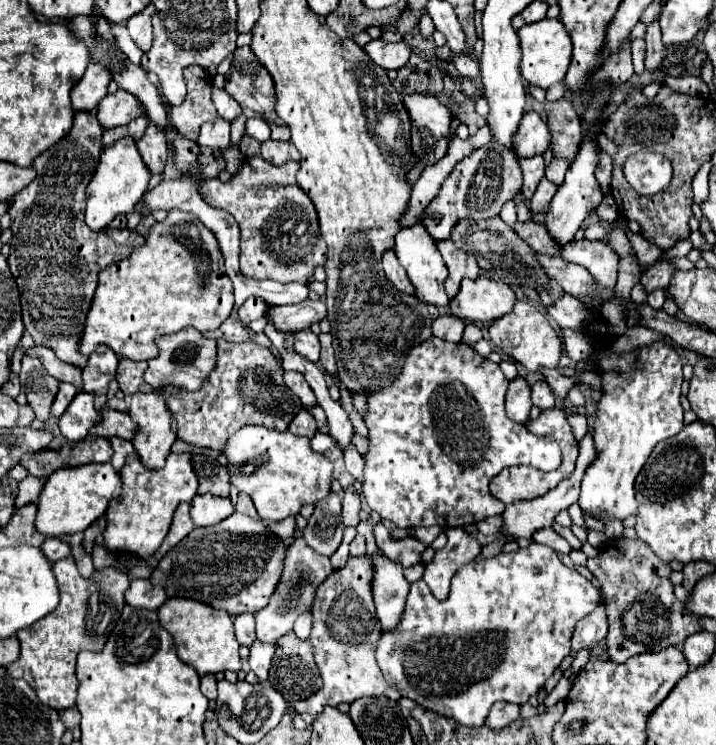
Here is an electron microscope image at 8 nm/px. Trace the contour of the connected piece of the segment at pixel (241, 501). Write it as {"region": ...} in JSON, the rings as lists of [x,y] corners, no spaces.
{"region":[[[240,493],[238,495],[238,501],[236,501],[236,511],[238,513],[244,513],[244,515],[248,515],[248,517],[252,517],[252,519],[258,519],[258,513],[256,513],[256,509],[254,509],[254,503],[250,501],[250,497],[244,493]]]}

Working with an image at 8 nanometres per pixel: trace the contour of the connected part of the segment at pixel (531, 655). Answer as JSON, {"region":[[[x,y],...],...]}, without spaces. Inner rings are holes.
{"region":[[[532,543],[530,547],[520,549],[516,553],[500,553],[496,557],[492,557],[492,559],[476,559],[470,565],[460,567],[456,571],[456,575],[454,575],[454,585],[452,585],[450,597],[444,603],[440,603],[432,595],[432,591],[424,585],[424,581],[416,581],[410,587],[410,595],[408,595],[408,601],[406,601],[406,611],[404,611],[404,617],[402,617],[402,625],[398,625],[398,629],[394,629],[394,633],[382,633],[382,637],[378,641],[378,649],[376,649],[376,661],[378,661],[380,669],[382,669],[386,681],[390,685],[394,685],[402,693],[402,697],[414,699],[416,703],[420,703],[428,711],[440,713],[444,717],[452,717],[452,719],[456,719],[458,723],[462,723],[466,727],[482,727],[486,717],[488,717],[490,707],[496,701],[508,701],[508,703],[522,705],[522,703],[528,703],[530,697],[540,691],[540,687],[546,683],[546,679],[558,669],[560,661],[566,655],[570,655],[572,631],[574,631],[574,627],[576,627],[576,623],[580,619],[584,619],[588,613],[594,611],[594,607],[598,605],[598,599],[600,599],[600,595],[598,595],[596,587],[586,577],[582,577],[578,571],[568,569],[558,559],[554,549],[550,549],[546,545],[540,545],[540,543]]]}

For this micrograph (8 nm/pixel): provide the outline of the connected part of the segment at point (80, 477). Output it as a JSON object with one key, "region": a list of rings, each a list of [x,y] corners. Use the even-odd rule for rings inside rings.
{"region":[[[110,463],[58,469],[46,479],[46,485],[38,497],[36,531],[44,537],[60,537],[84,531],[106,511],[110,499],[118,497],[120,487],[122,481]]]}

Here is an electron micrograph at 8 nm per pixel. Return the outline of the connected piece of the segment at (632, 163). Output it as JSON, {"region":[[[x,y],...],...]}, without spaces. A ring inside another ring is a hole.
{"region":[[[642,151],[626,159],[624,175],[640,195],[656,195],[670,185],[672,165],[660,153]]]}

